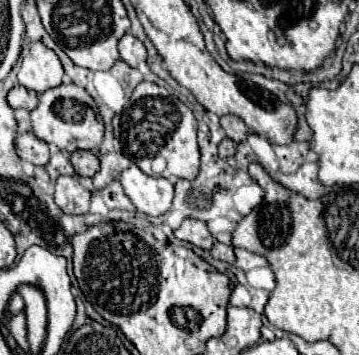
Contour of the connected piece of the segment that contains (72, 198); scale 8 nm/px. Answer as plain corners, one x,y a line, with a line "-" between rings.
59,177
55,183
55,203
69,215
89,213
91,191
85,189
77,177

